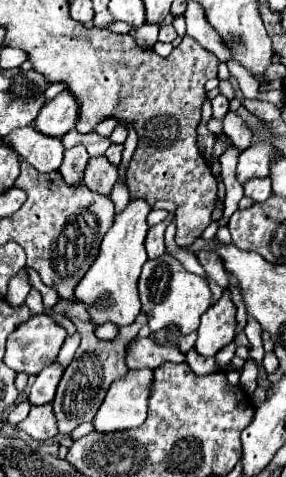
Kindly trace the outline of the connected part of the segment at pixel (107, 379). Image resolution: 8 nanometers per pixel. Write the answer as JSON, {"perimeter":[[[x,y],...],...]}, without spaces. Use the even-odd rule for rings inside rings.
{"perimeter":[[[75,320],[73,324],[77,326],[77,332],[81,334],[81,344],[75,352],[73,362],[63,372],[61,382],[57,386],[57,392],[55,392],[55,400],[53,400],[53,412],[55,412],[57,426],[59,426],[61,434],[69,434],[81,422],[91,422],[95,412],[99,410],[109,386],[115,380],[123,378],[129,370],[125,366],[125,342],[121,338],[99,340],[89,322]]]}

